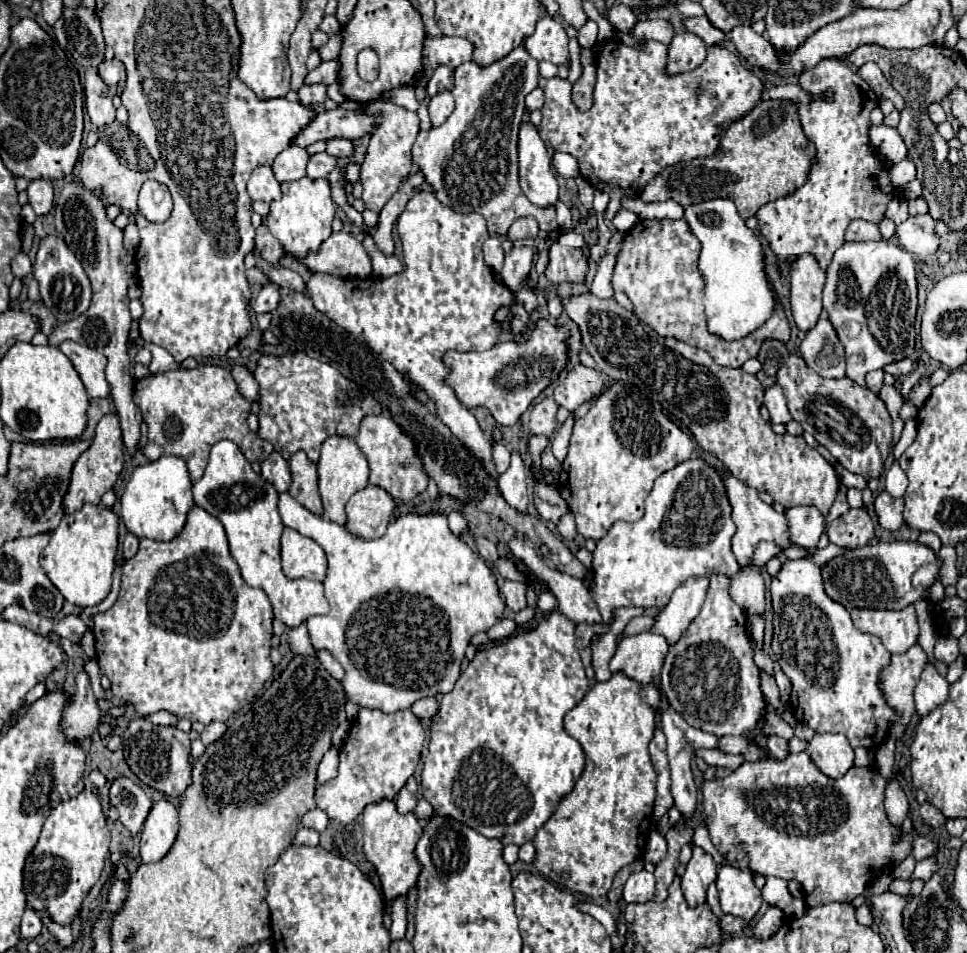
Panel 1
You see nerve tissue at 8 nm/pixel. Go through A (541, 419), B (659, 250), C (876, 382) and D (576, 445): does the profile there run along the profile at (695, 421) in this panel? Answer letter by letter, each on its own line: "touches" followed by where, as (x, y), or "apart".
A: apart
B: touches (684, 343)
C: apart
D: touches (660, 405)

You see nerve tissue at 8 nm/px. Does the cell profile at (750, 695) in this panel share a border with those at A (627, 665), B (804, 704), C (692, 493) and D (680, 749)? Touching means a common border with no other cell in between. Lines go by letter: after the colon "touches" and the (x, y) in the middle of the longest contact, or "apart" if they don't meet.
A: touches (663, 661)
B: apart
C: touches (719, 575)
D: touches (688, 723)

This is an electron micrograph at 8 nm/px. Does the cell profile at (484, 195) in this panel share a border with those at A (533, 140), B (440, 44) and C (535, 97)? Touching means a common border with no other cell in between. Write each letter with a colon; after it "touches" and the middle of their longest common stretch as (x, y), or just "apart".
A: touches (518, 174)
B: touches (462, 63)
C: touches (526, 96)

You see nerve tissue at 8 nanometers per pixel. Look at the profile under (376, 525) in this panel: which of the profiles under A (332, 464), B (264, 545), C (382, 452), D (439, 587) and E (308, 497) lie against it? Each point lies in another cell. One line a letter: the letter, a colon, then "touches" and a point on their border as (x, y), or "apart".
A: touches (349, 499)
B: apart
C: touches (386, 491)
D: touches (364, 537)
E: apart

